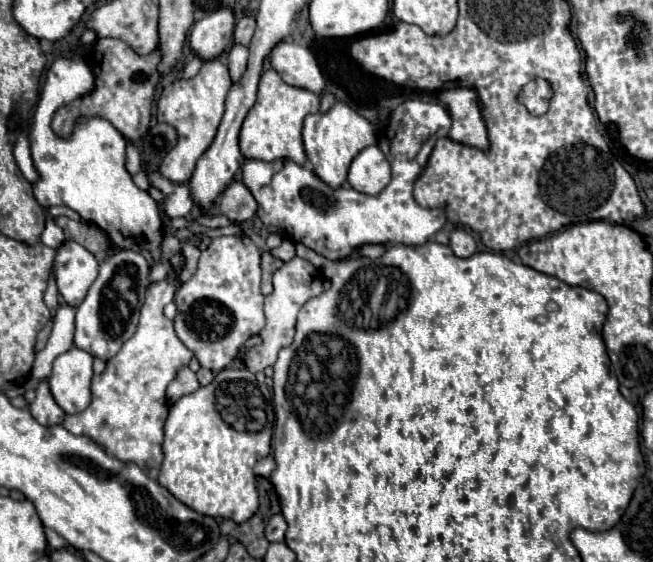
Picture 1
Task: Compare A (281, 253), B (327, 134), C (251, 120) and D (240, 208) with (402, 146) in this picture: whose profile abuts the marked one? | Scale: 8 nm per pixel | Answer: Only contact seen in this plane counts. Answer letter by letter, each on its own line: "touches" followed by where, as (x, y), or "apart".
A: touches (289, 238)
B: touches (322, 179)
C: touches (278, 159)
D: touches (251, 195)

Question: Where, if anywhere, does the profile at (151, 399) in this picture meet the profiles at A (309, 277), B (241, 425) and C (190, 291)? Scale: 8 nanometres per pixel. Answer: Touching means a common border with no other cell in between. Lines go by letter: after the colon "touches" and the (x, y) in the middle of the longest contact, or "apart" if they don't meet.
A: apart
B: touches (163, 436)
C: touches (181, 340)

